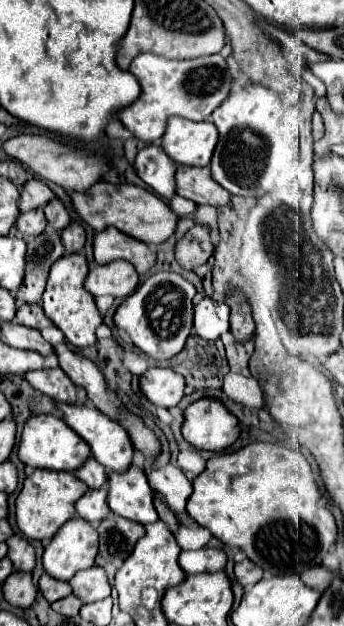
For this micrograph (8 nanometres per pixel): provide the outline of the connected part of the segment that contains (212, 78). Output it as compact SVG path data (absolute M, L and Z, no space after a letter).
M141 53L131 61L129 69L141 85L141 95L137 101L117 111L117 117L137 139L145 143L157 143L165 133L167 119L173 115L191 121L205 121L223 103L231 87L231 73L219 53L193 61L165 59L161 55Z

